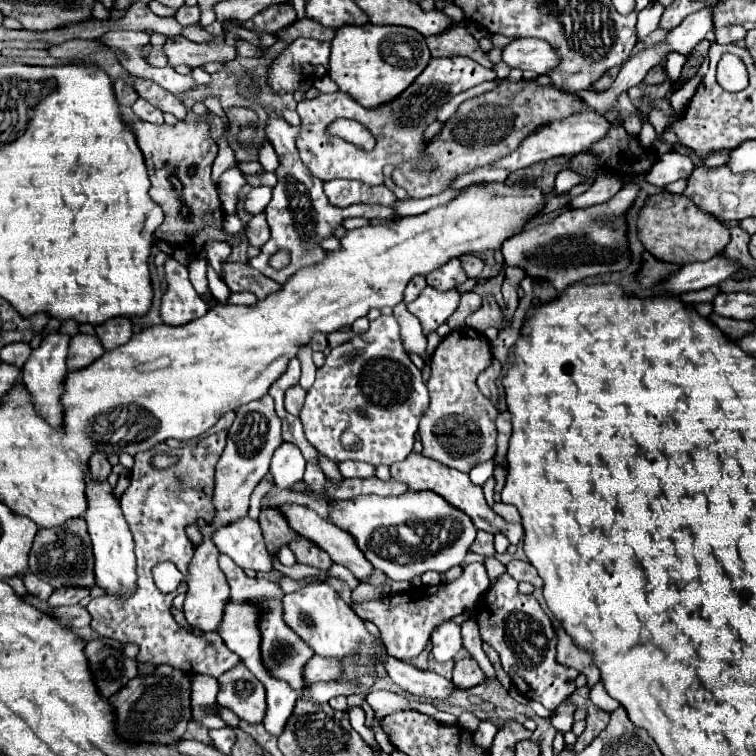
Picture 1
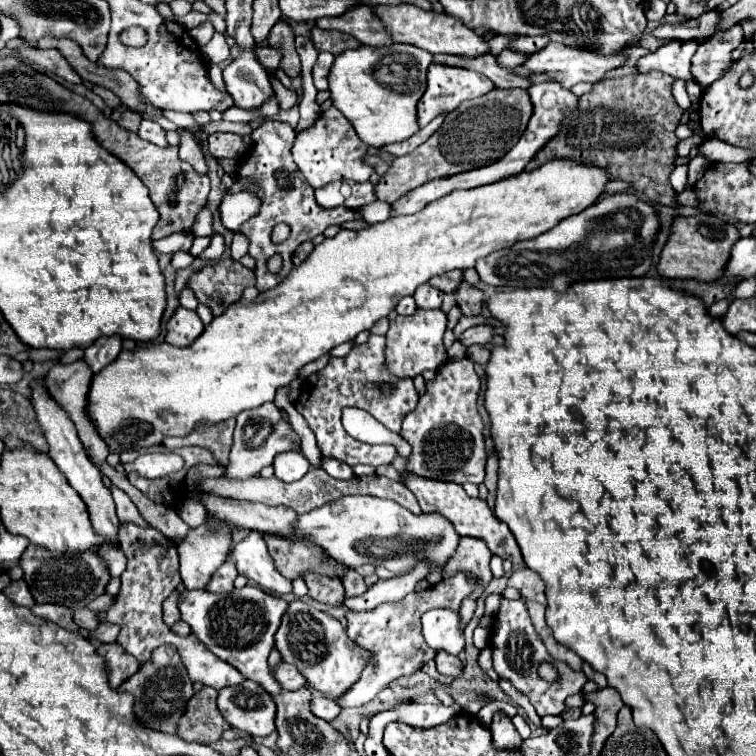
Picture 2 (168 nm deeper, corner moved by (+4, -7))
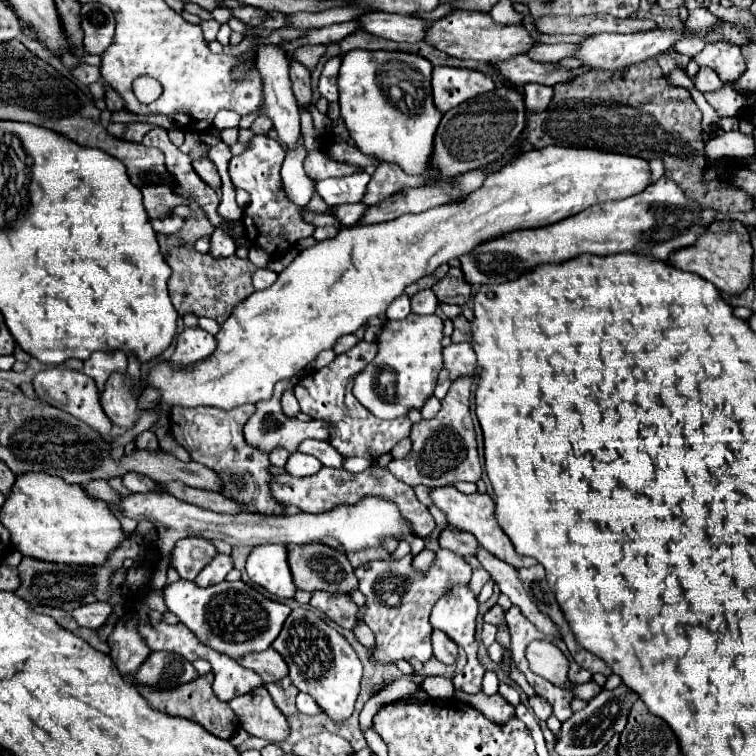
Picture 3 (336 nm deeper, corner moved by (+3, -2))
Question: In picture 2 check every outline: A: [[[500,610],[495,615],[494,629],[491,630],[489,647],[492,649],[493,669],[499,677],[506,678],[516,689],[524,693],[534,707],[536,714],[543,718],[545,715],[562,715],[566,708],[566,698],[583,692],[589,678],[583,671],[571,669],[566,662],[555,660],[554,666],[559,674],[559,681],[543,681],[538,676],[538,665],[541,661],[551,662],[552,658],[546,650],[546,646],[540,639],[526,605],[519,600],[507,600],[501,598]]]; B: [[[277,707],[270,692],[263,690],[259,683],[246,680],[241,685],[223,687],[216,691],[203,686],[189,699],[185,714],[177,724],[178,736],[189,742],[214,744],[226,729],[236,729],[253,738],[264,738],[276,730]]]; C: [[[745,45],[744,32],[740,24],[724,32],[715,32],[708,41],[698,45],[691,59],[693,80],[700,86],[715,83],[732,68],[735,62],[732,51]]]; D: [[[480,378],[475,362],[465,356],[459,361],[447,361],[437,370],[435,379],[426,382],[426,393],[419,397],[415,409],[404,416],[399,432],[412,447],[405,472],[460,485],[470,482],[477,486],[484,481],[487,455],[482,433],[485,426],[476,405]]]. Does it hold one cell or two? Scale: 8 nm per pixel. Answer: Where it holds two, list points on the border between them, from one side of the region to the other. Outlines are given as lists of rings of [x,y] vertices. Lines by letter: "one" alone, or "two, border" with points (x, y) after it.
A: one
B: two, border (218, 691), (216, 706), (221, 716), (231, 727)
C: one
D: one

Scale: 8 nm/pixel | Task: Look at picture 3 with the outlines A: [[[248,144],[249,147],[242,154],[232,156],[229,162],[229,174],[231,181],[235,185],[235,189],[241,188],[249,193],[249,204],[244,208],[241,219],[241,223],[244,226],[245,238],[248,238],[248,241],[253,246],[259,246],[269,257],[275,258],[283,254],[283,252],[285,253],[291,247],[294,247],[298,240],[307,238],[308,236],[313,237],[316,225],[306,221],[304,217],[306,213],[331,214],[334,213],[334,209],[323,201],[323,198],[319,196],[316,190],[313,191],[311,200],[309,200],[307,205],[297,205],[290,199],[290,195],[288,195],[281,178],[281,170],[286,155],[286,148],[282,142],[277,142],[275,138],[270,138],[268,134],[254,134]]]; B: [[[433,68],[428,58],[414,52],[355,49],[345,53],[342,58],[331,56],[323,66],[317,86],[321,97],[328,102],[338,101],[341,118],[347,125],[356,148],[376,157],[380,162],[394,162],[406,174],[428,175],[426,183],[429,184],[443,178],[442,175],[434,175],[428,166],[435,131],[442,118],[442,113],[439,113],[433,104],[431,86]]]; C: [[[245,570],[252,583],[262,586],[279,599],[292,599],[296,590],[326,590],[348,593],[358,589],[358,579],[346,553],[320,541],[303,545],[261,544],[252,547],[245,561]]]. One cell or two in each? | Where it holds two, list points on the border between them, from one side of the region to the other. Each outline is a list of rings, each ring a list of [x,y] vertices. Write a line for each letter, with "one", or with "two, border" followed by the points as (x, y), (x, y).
A: one
B: two, border (342, 58), (336, 77), (338, 100)
C: two, border (286, 545), (286, 562), (293, 583), (298, 588)

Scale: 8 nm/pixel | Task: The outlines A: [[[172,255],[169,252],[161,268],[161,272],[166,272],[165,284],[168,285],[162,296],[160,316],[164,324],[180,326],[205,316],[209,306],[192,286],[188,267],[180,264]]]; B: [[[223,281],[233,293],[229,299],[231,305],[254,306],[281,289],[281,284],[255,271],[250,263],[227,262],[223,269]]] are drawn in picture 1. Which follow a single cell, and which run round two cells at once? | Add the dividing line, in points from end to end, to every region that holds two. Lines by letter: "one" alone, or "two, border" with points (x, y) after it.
A: one
B: two, border (233, 293), (250, 291), (258, 301)

